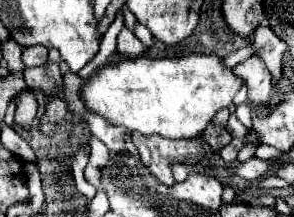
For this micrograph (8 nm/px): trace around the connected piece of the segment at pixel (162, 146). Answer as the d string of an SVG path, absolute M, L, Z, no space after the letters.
M129 131L129 133L141 155L141 161L167 187L173 185L173 173L171 173L173 161L185 163L191 157L199 157L203 153L201 139L171 141L171 139L163 139L163 137L143 137L141 133L133 133L133 131Z

